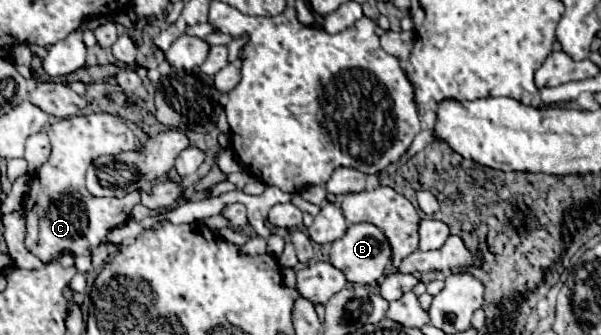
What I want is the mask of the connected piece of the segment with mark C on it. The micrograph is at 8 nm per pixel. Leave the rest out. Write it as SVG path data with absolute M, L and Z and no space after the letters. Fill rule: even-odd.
M90 113L60 119L48 125L52 141L52 153L48 161L38 169L30 181L30 197L24 207L26 217L26 249L42 261L50 261L62 255L62 249L70 249L74 255L92 253L114 227L120 227L136 203L140 203L142 189L136 189L124 197L94 197L84 187L84 175L90 163L100 155L118 155L124 151L138 151L138 139L128 123L118 115Z

